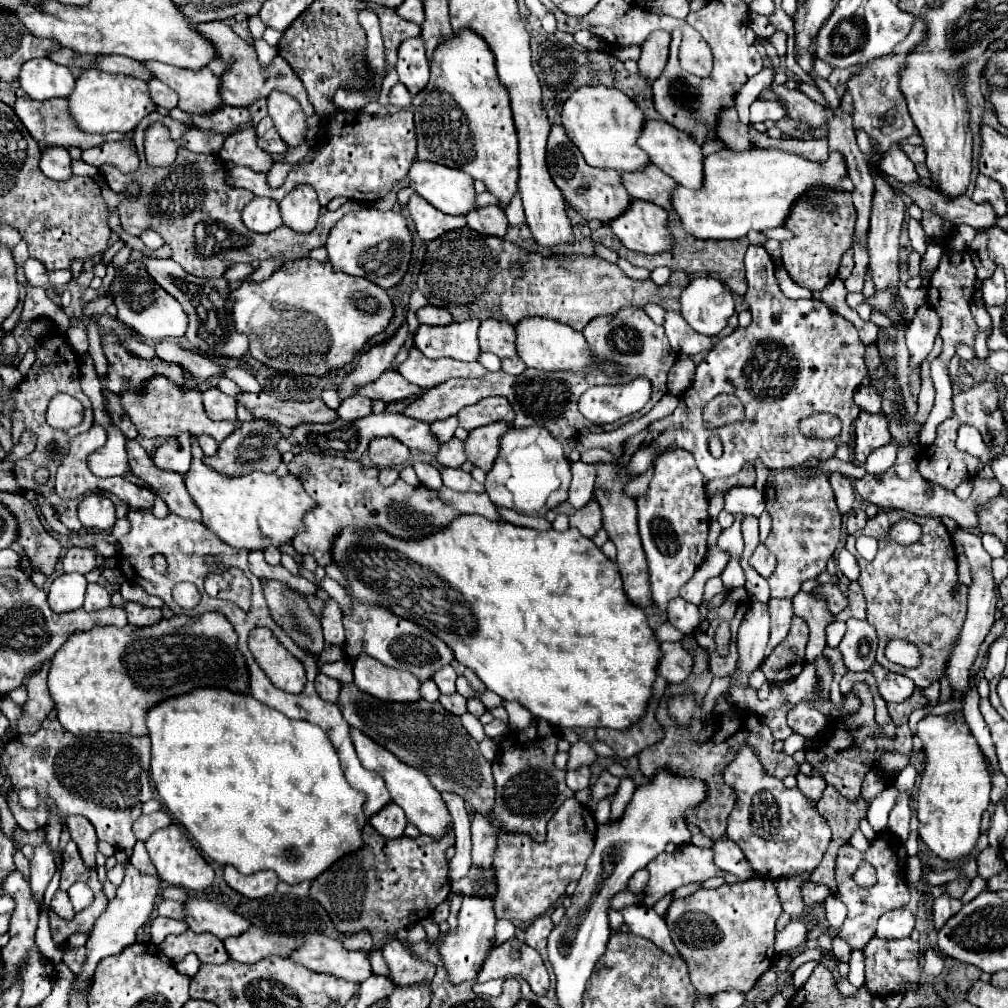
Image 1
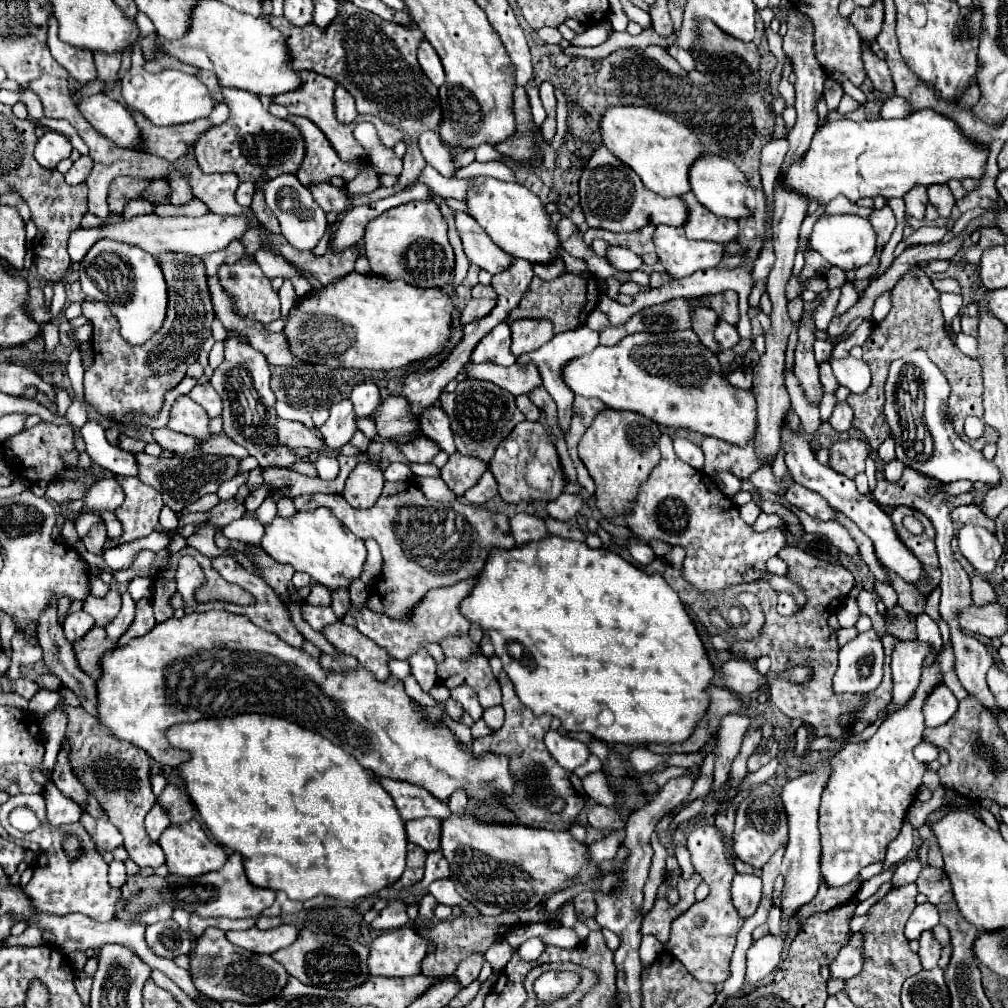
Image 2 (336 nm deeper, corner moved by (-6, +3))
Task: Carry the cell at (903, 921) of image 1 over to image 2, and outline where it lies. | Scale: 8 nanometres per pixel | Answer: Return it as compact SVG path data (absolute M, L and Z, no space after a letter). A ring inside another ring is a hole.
M931 902L917 904L913 914L907 920L905 936L909 940L917 940L923 930L933 930L937 924L939 924L939 910L935 910L935 906L931 906Z

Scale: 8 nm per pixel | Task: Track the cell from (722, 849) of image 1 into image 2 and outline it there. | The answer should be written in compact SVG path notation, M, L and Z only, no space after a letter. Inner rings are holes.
M735 874L731 894L739 914L743 918L751 916L761 900L761 878L753 874Z

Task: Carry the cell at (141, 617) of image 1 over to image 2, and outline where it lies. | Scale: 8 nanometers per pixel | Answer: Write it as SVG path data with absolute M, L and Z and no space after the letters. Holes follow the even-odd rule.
M143 598L137 602L137 610L135 610L135 620L129 626L129 630L119 638L119 644L127 644L131 638L137 636L145 636L151 628L155 626L155 618L153 618L153 608L151 608L151 600Z

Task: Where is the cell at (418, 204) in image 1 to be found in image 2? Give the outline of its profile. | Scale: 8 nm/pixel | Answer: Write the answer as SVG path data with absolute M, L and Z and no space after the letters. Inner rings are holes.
M455 212L455 226L463 242L465 256L473 264L491 274L503 272L509 266L509 254L501 250L495 242L491 242L485 230L467 212Z

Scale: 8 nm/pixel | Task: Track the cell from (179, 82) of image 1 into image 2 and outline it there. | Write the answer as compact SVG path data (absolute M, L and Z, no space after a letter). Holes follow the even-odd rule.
M221 88L223 100L229 106L229 118L221 126L199 136L195 142L195 158L203 172L235 172L239 180L255 182L257 178L275 178L279 174L295 174L303 160L303 138L289 120L275 118L263 108L257 94L235 88Z

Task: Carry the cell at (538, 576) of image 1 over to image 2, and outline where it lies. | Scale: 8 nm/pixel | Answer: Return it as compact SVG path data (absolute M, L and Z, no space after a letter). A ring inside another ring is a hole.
M547 536L539 542L529 542L511 550L491 550L487 556L487 562L483 570L475 576L475 584L467 598L459 604L461 614L471 622L481 626L483 636L487 636L493 642L495 654L503 662L505 674L515 684L519 700L533 710L535 716L551 714L561 720L563 728L569 732L589 732L597 740L611 742L611 744L647 744L647 742L683 742L691 736L697 720L703 716L703 712L709 706L709 698L705 694L705 688L711 684L713 668L707 658L707 652L703 648L703 642L685 612L679 596L669 588L669 584L659 574L647 574L627 560L623 560L619 554L605 550L605 548L589 548L585 542L571 542L567 538L559 536ZM509 644L521 644L521 656L509 654Z

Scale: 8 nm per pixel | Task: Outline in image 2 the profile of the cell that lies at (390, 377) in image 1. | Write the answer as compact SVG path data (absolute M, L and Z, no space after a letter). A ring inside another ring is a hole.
M429 406L419 416L419 422L421 422L423 436L435 440L443 452L447 452L447 454L453 454L455 452L455 442L453 442L451 426L447 422L447 414L443 414L441 408Z

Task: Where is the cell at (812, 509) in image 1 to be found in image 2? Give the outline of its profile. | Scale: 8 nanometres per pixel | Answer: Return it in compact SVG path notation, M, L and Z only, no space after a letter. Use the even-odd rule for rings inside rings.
M781 592L781 594L779 594L777 612L779 612L781 616L791 616L791 614L795 614L797 610L799 610L799 606L797 606L795 600L791 600L791 594L789 594L789 592Z

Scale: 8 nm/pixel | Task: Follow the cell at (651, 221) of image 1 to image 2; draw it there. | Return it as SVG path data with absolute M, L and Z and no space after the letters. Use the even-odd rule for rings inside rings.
M657 226L653 242L665 272L673 278L691 276L701 268L715 268L723 256L721 244L691 240L681 226Z

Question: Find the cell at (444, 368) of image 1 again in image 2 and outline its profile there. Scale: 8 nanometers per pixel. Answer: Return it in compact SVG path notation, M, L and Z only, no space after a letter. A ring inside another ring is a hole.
M469 362L463 366L463 372L465 372L465 378L493 382L499 388L511 392L513 396L529 394L533 388L541 386L541 378L539 378L537 368L533 364L531 366L513 364L513 366L503 368L503 366L497 366L491 362L483 362L483 364Z

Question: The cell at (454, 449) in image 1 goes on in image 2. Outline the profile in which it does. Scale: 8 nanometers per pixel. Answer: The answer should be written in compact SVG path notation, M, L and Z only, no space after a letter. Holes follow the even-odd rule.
M417 436L415 440L399 446L399 450L405 454L409 462L431 462L439 452L439 446L435 446L435 442L431 442L429 438Z

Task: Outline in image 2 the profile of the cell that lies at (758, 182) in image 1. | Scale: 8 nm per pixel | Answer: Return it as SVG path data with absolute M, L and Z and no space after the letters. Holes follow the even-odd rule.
M919 110L901 120L829 122L815 132L807 154L803 154L801 158L797 158L797 162L783 168L779 174L781 174L781 184L787 190L805 196L807 200L817 204L829 204L837 196L845 196L851 202L875 196L883 196L889 200L889 198L903 198L903 194L907 194L917 184L931 186L931 184L947 184L951 178L955 180L979 178L983 174L985 160L987 160L987 150L965 138L961 130L955 126L955 122L933 110Z

